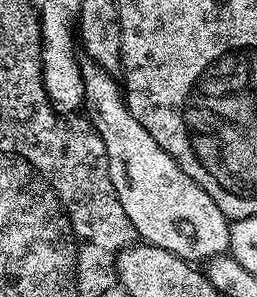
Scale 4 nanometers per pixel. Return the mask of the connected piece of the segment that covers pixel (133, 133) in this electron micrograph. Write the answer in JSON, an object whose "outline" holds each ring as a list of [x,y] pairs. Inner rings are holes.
{"outline":[[[81,60],[80,70],[86,87],[84,109],[93,129],[102,139],[108,156],[110,179],[126,211],[126,219],[145,245],[162,247],[189,263],[206,263],[219,253],[229,252],[228,218],[218,211],[218,203],[174,163],[174,159],[150,136],[150,131],[134,119],[121,82],[98,63]]]}

